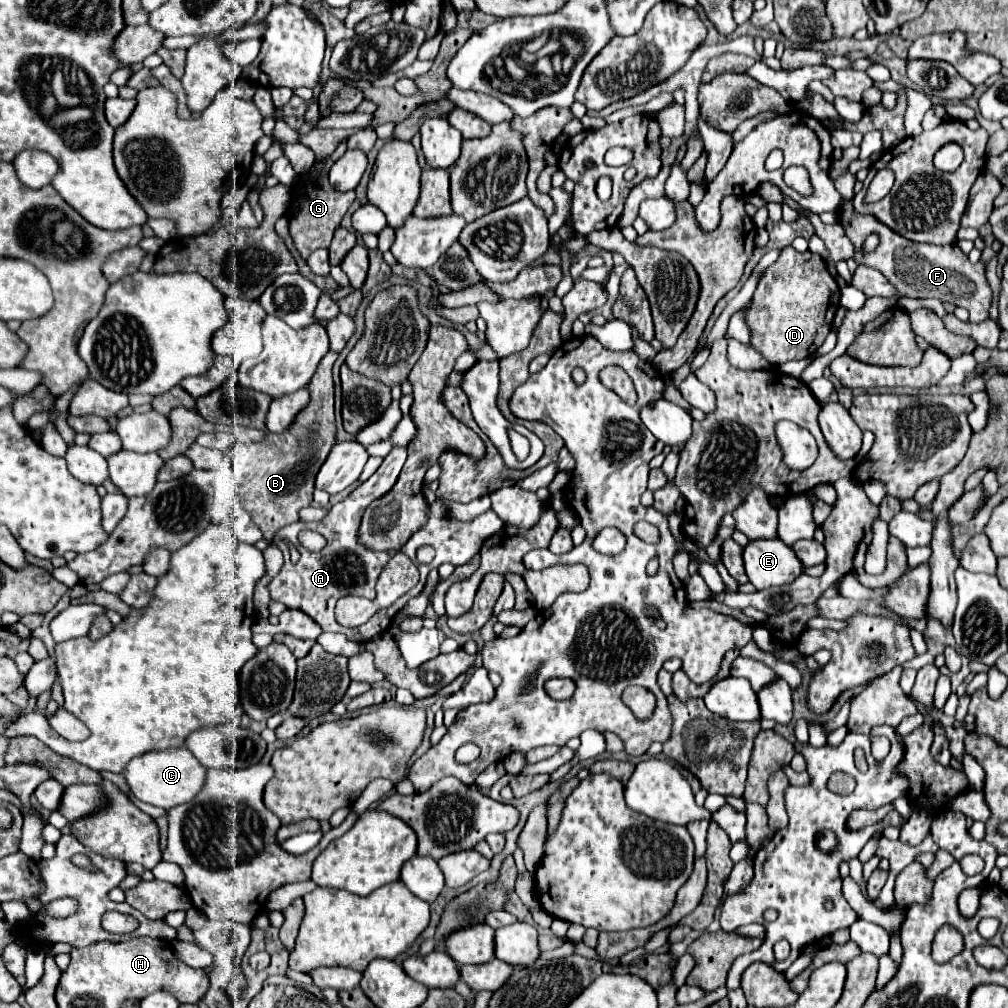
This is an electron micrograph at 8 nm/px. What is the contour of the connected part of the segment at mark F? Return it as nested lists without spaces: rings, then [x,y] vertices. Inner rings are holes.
[[[842,174],[838,180],[834,180],[836,190],[842,194],[842,204],[836,210],[838,224],[844,228],[844,234],[854,244],[854,260],[858,264],[872,266],[872,268],[880,270],[888,278],[888,282],[896,288],[896,296],[892,296],[892,298],[878,298],[878,300],[866,300],[866,304],[860,310],[848,312],[846,318],[844,318],[844,324],[842,324],[842,328],[838,332],[838,344],[836,344],[836,348],[832,352],[828,352],[828,354],[820,356],[818,360],[814,360],[814,364],[808,366],[802,372],[800,380],[804,384],[820,378],[822,372],[824,372],[824,368],[834,358],[838,358],[838,356],[842,356],[846,352],[846,348],[854,342],[854,338],[858,336],[858,332],[862,332],[862,328],[870,320],[874,320],[876,316],[880,316],[886,308],[896,306],[902,296],[910,296],[910,298],[938,298],[940,302],[952,302],[952,304],[956,304],[960,308],[966,308],[970,312],[970,322],[984,322],[986,318],[990,318],[988,316],[988,310],[990,310],[990,304],[992,304],[992,290],[990,290],[988,280],[986,280],[984,262],[972,264],[968,260],[968,256],[964,256],[962,250],[956,244],[948,244],[948,246],[914,244],[914,242],[902,238],[900,234],[896,234],[894,230],[890,230],[880,220],[874,220],[874,216],[870,216],[870,214],[868,216],[858,214],[854,210],[854,206],[852,206],[854,182],[856,182],[856,176],[854,174]],[[870,234],[878,234],[880,236],[880,244],[876,246],[874,252],[864,252],[862,246],[864,246],[864,240]]]

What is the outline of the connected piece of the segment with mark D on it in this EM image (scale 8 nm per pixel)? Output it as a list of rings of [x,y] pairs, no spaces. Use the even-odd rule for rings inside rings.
[[[784,246],[780,250],[778,260],[766,268],[762,280],[752,298],[752,306],[748,312],[748,324],[752,328],[752,346],[772,364],[784,364],[790,360],[802,360],[810,356],[816,348],[820,348],[832,328],[834,314],[838,310],[838,282],[828,272],[824,258],[816,252],[798,252],[792,246]]]

